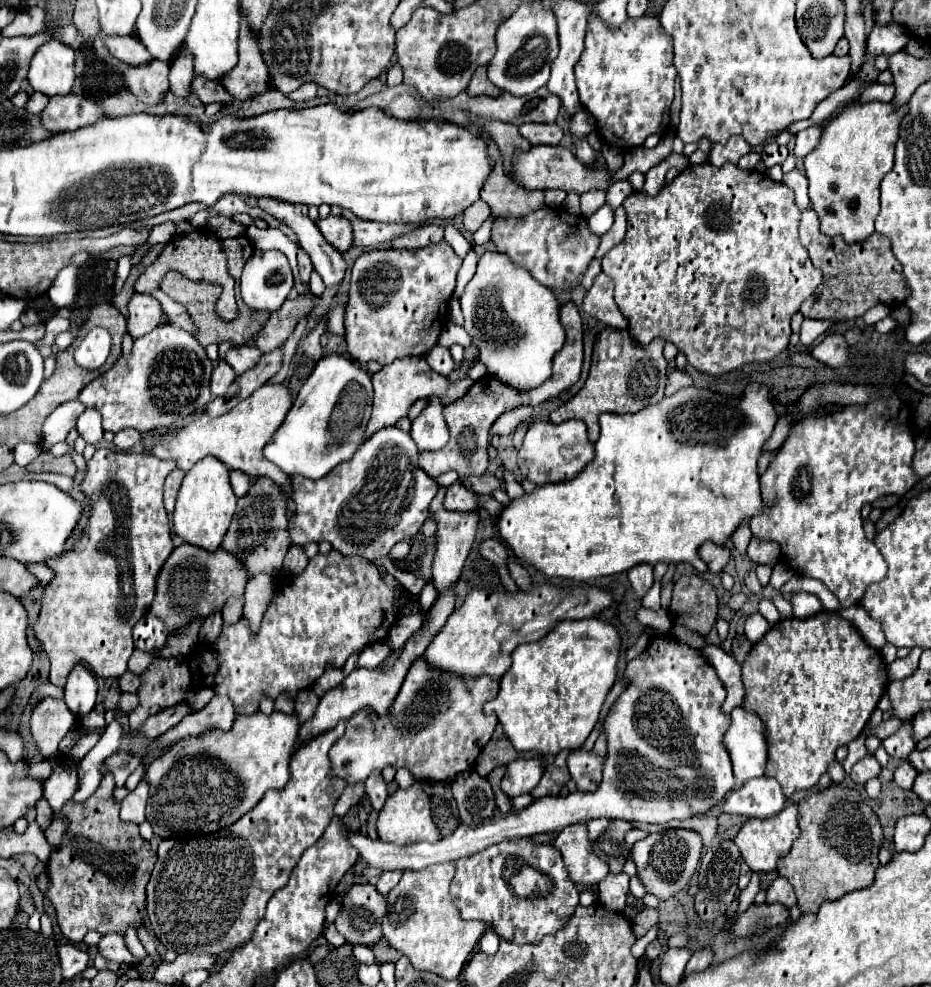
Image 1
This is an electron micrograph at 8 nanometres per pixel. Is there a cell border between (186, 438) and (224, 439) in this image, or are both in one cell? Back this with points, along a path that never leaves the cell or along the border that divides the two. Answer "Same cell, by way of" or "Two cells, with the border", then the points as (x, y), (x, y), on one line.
Same cell, by way of (205, 438)

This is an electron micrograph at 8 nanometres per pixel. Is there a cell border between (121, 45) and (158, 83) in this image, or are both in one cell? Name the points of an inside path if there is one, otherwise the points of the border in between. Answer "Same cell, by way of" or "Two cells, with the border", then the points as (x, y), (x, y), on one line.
Two cells, with the border (122, 66), (141, 66), (145, 63), (151, 62), (153, 59)

